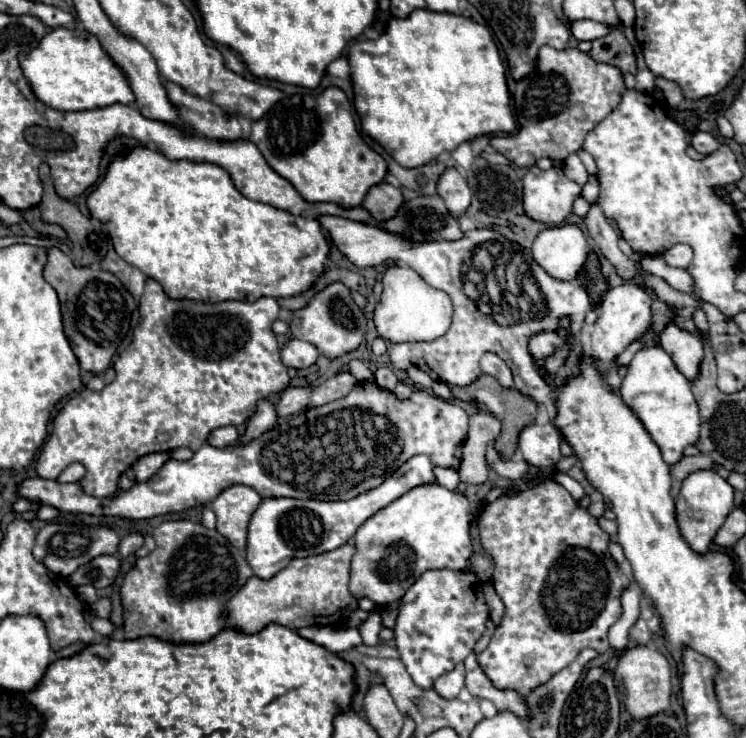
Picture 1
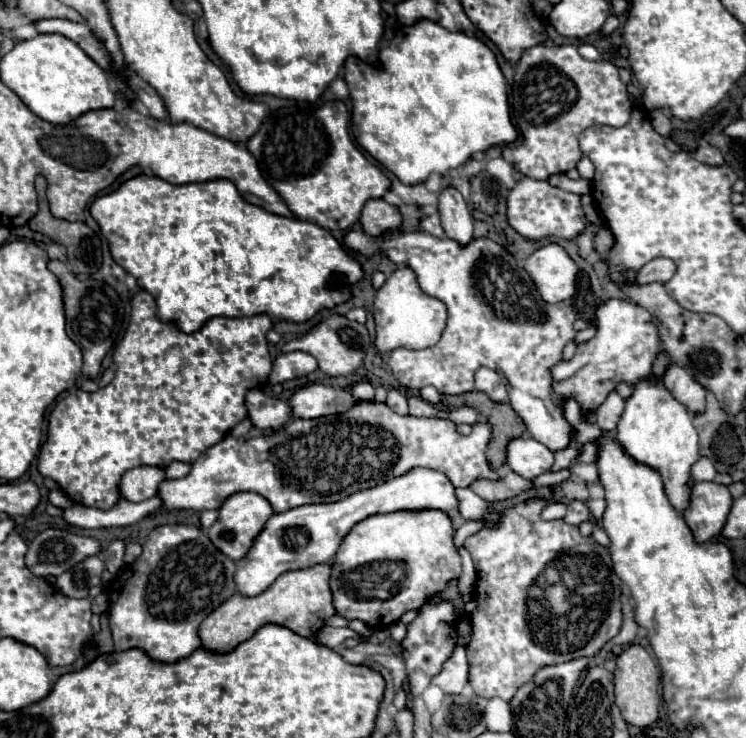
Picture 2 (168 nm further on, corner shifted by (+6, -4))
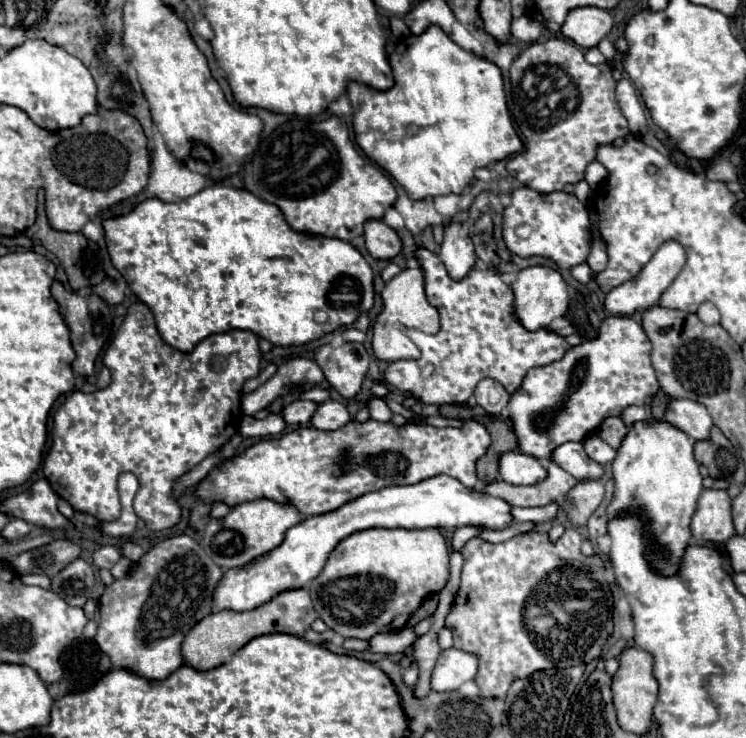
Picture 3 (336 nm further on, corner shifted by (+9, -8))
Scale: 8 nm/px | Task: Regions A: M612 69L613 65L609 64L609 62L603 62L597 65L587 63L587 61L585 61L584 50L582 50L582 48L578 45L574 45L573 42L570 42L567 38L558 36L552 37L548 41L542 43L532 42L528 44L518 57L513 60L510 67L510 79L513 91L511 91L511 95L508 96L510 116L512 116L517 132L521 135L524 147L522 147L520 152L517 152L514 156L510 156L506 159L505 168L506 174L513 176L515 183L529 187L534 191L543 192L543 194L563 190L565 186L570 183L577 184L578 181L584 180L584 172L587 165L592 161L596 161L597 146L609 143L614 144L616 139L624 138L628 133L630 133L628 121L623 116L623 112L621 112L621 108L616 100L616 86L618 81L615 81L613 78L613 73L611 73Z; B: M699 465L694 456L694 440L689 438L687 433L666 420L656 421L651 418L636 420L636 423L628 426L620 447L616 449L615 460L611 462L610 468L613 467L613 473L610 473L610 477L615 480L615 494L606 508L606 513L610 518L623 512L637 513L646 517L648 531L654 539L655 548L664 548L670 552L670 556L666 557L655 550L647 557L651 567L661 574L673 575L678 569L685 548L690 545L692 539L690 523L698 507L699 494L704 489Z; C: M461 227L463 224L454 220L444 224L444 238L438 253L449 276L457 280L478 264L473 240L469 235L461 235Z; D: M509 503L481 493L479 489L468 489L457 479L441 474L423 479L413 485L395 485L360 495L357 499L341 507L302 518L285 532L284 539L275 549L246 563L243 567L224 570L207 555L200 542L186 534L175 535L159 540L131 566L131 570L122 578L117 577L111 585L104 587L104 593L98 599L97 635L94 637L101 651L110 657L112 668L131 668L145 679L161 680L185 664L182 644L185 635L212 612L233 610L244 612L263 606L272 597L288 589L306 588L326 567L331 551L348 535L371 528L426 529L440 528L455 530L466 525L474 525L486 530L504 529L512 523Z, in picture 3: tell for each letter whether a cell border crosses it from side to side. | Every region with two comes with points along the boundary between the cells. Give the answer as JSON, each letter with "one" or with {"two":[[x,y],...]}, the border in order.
{"A":"one","B":"one","C":"one","D":{"two":[[224,570],[214,588],[213,611]]}}

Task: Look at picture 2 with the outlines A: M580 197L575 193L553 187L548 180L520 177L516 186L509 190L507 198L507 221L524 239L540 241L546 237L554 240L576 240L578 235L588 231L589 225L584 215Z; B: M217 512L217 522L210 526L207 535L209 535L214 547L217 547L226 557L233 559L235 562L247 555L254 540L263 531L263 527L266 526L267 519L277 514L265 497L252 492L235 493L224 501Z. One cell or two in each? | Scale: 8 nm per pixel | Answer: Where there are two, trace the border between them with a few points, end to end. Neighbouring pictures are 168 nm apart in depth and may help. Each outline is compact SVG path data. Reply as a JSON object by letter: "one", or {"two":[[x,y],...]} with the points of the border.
{"A":"one","B":"one"}

